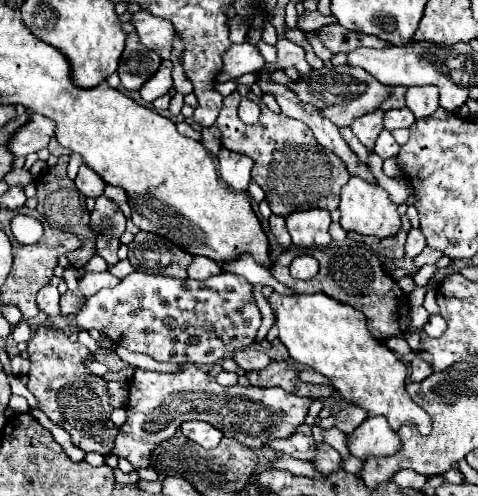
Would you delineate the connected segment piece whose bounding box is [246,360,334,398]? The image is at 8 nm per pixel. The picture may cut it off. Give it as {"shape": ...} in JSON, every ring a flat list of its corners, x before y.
{"shape":[[270,362,264,370,258,372,248,372,246,374,252,386,260,388,270,388,270,386,280,386,290,394,304,396,304,398,330,398,334,394,332,386,314,386,314,384,304,384,296,378,296,366,290,366,288,362]]}

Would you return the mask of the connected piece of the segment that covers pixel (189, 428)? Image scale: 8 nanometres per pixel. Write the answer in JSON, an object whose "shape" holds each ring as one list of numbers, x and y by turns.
{"shape":[[184,422,184,424,180,426,180,430,182,430,182,434,184,434,188,440,200,444,202,448,216,448,216,444,218,444,218,442,222,440,222,436,224,436,218,428,214,428,214,426,208,424,208,422]]}

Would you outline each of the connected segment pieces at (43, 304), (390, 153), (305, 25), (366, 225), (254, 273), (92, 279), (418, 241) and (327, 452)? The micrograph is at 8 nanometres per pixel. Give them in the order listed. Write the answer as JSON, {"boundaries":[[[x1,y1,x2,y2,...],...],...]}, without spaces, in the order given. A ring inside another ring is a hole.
{"boundaries":[[[44,286,44,288,40,288,40,292,38,292,38,296,36,296,36,304,38,304,38,308,40,308,46,316,52,318,52,316,60,314,58,298,60,298,60,294,58,294,58,288,56,288,56,286]],[[382,130,380,136,378,136,378,140,376,140,374,152,376,152,382,160,386,160,386,158,394,158,394,156,398,154,398,150,400,150,400,146,398,146,396,140,392,138,392,134,390,134,388,130]],[[318,10,316,12,306,12,302,18,298,18,298,28,300,30,318,30,322,26,336,24,334,16,322,16]],[[352,176,348,180,348,184,342,188,342,200,340,200,340,226,346,232,358,232,358,234,368,234,368,236,378,236,378,238,388,238,392,234,398,232,400,228,400,216,396,212,396,204,392,204,392,200,388,198,386,190,382,190,380,186,368,184,366,180]],[[248,254,242,256,242,260,238,260,236,264,234,264,234,262,224,262,224,264,220,264,220,266,222,266,222,270,234,272,234,274,246,278,246,280,252,282,252,284,272,286,274,292,278,292,278,294,284,294,284,296,296,294,296,292,290,290,288,286,284,286,284,284,280,284,278,280,274,280,274,276,270,274,270,270,268,270,266,266,260,266,260,264,258,264,256,260,252,260,252,256,248,256]],[[94,272,94,274,84,274,78,280,78,286,80,286,82,294,88,298,88,296,94,296,102,288,112,288,114,284,110,280,114,280,114,276,110,272]],[[412,228,408,232,408,240,406,240,406,256,408,258,416,258,426,246,426,240,422,236,422,232,418,228]],[[318,444,318,454,316,454,316,458,312,460,312,464,314,464,314,468,318,470,318,472,334,472,334,470,340,470,340,454,332,448,332,446,328,446,328,444]]]}

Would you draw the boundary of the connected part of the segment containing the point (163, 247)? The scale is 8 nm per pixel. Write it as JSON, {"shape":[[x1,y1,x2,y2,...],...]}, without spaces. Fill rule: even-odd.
{"shape":[[138,232,128,244,128,260,136,270,146,274,186,278,192,256,174,244,156,242,148,232]]}

